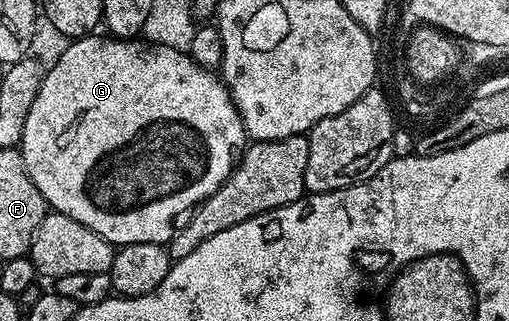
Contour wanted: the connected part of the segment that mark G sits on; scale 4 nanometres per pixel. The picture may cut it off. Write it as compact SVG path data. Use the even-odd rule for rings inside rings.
M88 35L72 40L68 44L71 46L44 72L41 91L37 91L37 99L33 99L33 107L29 107L29 119L25 119L25 131L21 142L23 162L37 191L41 191L41 195L54 212L69 215L69 219L77 219L77 223L85 223L89 231L97 231L97 235L104 237L110 245L122 247L137 243L153 243L166 246L180 218L190 214L200 201L213 195L213 191L217 191L217 187L225 183L236 164L237 154L248 144L249 138L243 120L235 104L231 102L231 93L228 92L227 86L212 70L201 68L191 58L190 52L144 43L139 39L99 36Z

